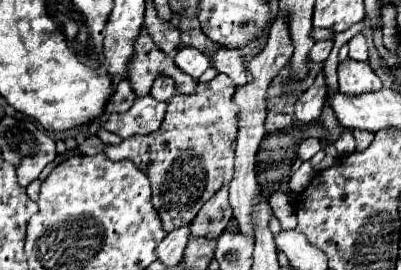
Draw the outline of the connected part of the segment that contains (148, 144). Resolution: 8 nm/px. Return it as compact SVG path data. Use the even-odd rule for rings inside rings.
M217 74L211 82L199 82L197 90L191 95L176 94L167 104L167 114L159 130L151 134L135 134L131 138L125 138L117 146L105 146L103 154L109 160L131 160L137 164L141 170L151 180L151 190L153 190L153 206L161 218L163 230L171 232L179 226L187 226L191 218L199 212L199 208L221 188L227 186L233 178L233 142L237 134L235 126L235 106L231 102L235 92L235 86L227 74Z

